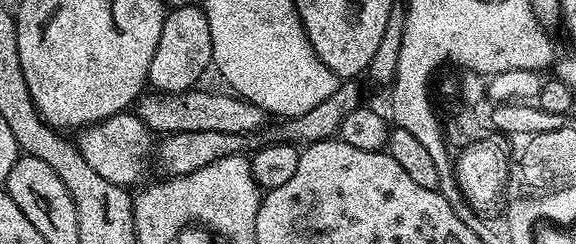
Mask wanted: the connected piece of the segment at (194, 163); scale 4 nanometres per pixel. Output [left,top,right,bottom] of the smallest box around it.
[157,79,360,177]

